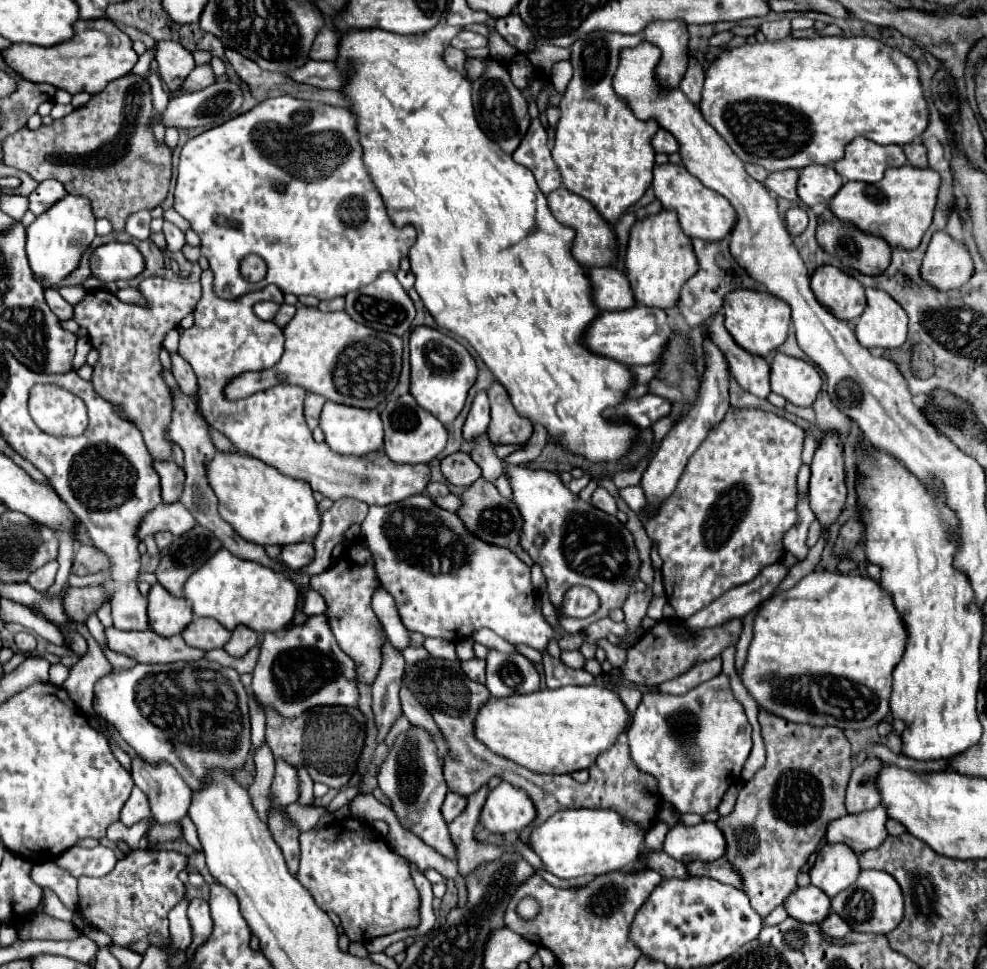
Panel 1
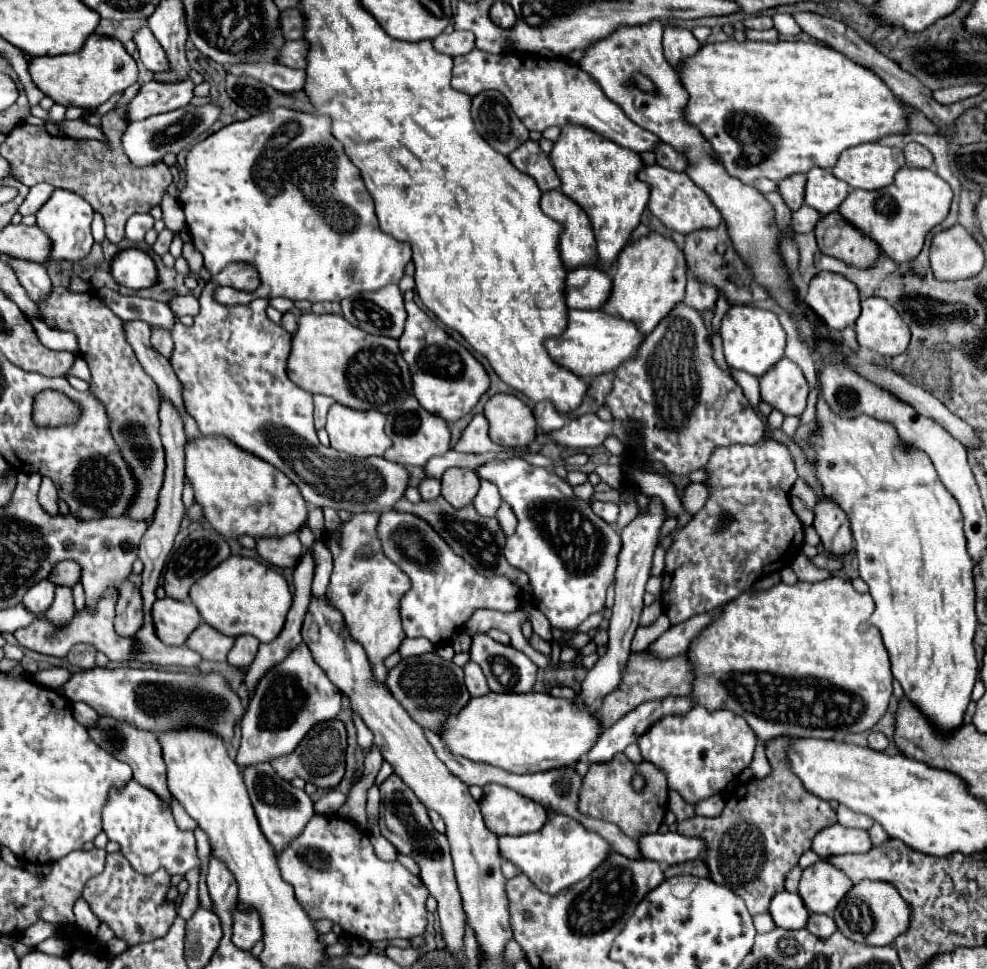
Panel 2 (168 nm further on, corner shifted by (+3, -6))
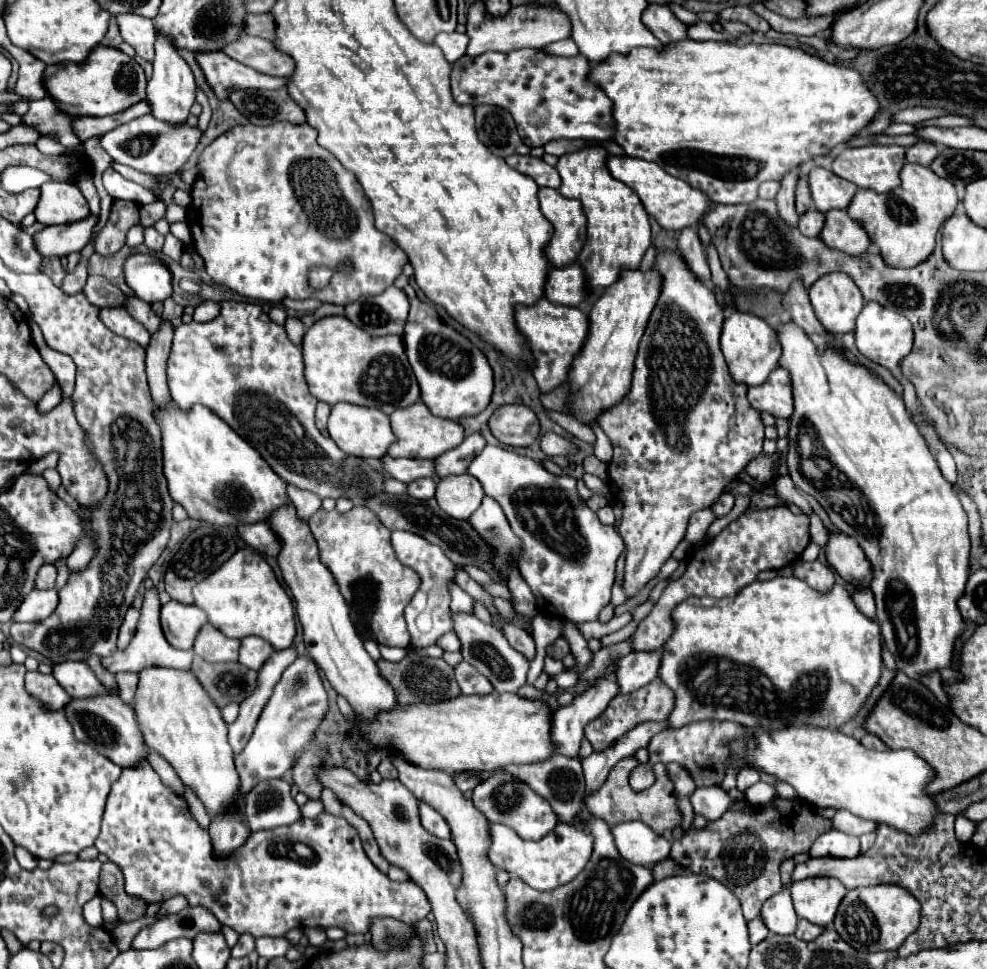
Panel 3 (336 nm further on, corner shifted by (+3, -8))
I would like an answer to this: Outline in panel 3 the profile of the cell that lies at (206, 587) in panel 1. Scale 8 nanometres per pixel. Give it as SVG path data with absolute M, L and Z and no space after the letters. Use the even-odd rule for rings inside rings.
M250 547L238 549L236 555L232 555L224 567L220 567L220 571L214 571L208 579L200 581L194 587L194 599L196 605L208 613L210 623L226 637L244 639L248 635L258 635L272 643L272 647L278 651L294 643L296 621L292 599L278 583L264 557Z

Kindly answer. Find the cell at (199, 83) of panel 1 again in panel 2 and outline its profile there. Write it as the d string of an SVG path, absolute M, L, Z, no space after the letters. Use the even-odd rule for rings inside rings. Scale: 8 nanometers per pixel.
M192 79L178 81L176 85L150 81L150 83L144 83L140 93L130 101L126 109L126 117L128 121L140 121L158 113L174 111L188 105L192 97L194 97Z

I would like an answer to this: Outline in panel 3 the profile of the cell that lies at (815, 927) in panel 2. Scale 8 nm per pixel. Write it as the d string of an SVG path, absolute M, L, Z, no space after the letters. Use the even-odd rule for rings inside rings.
M800 919L800 921L798 921L798 929L796 929L796 933L794 933L794 935L796 935L798 939L812 941L812 939L816 939L822 931L824 931L822 927L816 927L816 925L812 925L812 923L808 923L808 921Z

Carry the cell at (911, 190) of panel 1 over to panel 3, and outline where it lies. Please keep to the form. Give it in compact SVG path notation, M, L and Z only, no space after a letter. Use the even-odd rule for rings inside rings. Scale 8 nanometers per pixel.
M906 163L902 169L902 185L890 193L876 193L872 189L858 189L848 213L860 221L870 237L880 247L884 263L890 267L914 267L928 259L934 251L936 235L942 223L954 213L958 195L948 179L938 177L930 167Z

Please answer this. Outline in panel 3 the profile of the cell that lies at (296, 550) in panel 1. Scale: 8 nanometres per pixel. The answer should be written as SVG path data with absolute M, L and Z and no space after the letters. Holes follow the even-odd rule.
M252 523L252 527L238 527L238 535L246 545L254 547L264 555L276 557L280 553L280 541L266 523Z

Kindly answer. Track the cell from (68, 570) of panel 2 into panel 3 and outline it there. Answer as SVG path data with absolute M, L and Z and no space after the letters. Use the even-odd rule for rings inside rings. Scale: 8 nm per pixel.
M54 565L40 567L36 575L36 589L54 589L54 581L56 581L56 567Z

